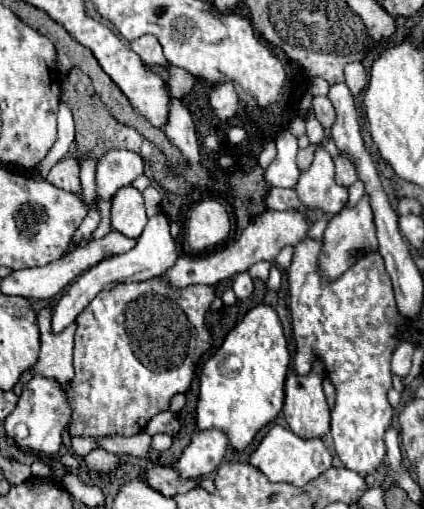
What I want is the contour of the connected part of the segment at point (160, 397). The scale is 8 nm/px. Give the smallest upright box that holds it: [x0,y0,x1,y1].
[68,276,232,438]

